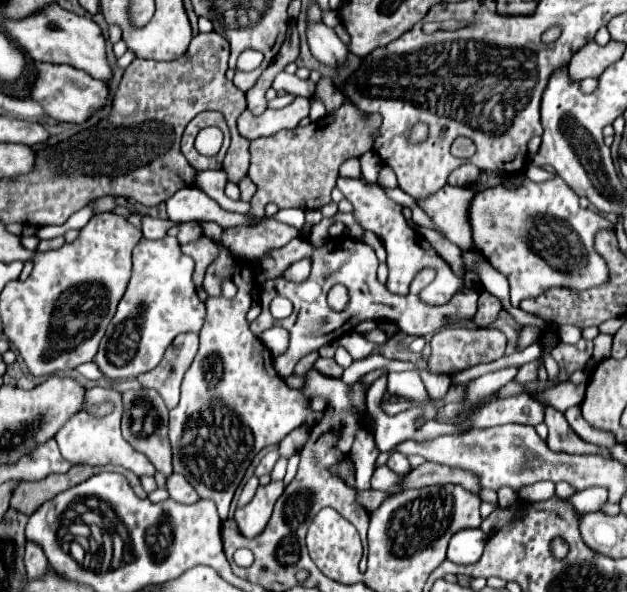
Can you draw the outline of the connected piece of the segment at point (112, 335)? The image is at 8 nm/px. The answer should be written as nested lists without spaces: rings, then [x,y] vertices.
[[[175,237],[157,241],[141,239],[137,243],[133,249],[133,275],[129,287],[93,359],[107,379],[127,379],[151,371],[177,333],[201,329],[205,305],[197,297],[191,275],[193,261],[181,253]]]

